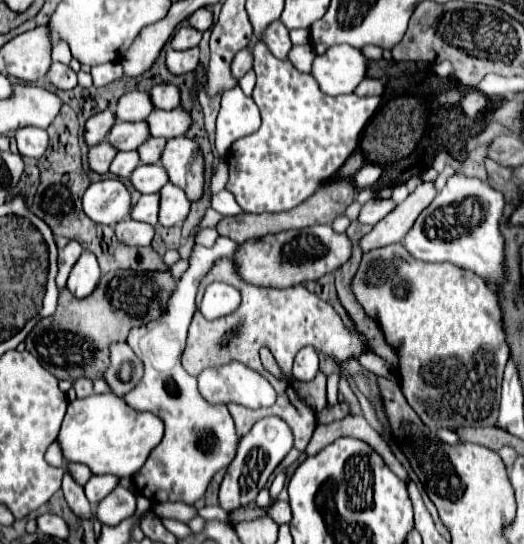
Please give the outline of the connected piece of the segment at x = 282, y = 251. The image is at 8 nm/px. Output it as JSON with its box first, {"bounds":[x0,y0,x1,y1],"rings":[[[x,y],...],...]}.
{"bounds":[234,225,354,287],"rings":[[[314,225],[298,231],[282,231],[262,239],[246,241],[238,247],[234,261],[238,273],[252,285],[292,287],[306,281],[316,281],[326,273],[334,273],[352,257],[354,243],[346,233],[336,233],[330,225]]]}

